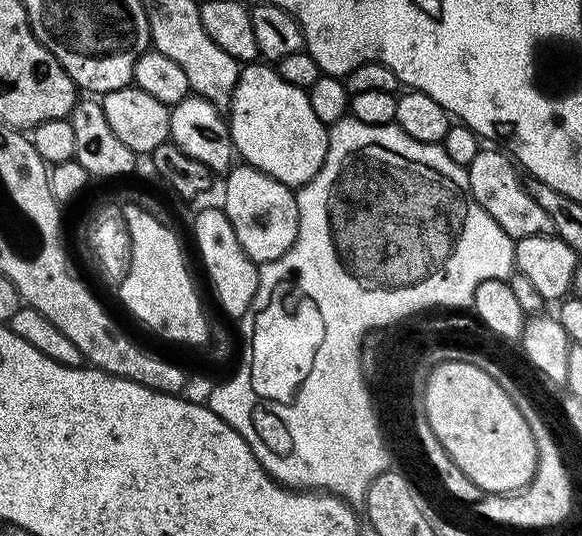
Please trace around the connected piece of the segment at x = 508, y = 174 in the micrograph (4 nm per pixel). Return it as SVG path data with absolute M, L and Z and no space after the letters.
M477 149L471 160L466 163L466 170L468 170L466 181L474 200L478 200L478 204L482 204L482 208L486 208L486 212L490 212L490 216L494 216L498 228L502 228L502 232L506 232L514 240L539 234L555 235L554 220L550 220L550 216L546 216L542 204L538 204L538 200L534 200L534 196L530 196L525 179L523 177L520 179L521 171L518 169L517 163L503 149L492 149L496 150Z

